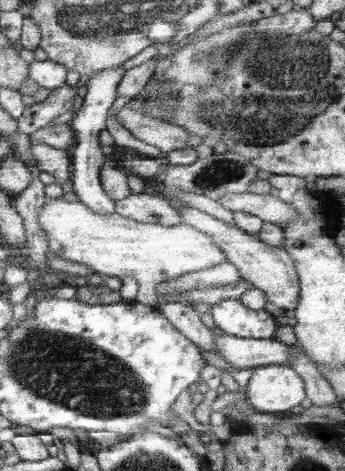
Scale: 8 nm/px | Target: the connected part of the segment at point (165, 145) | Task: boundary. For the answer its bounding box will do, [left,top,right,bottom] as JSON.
[115,105,192,154]

